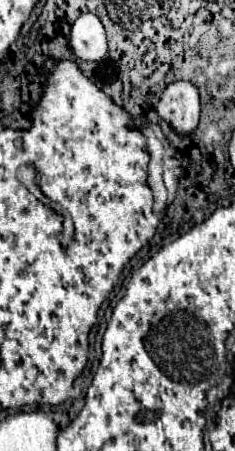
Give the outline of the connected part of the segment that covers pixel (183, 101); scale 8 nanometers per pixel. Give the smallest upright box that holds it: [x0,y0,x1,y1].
[158,80,200,134]

